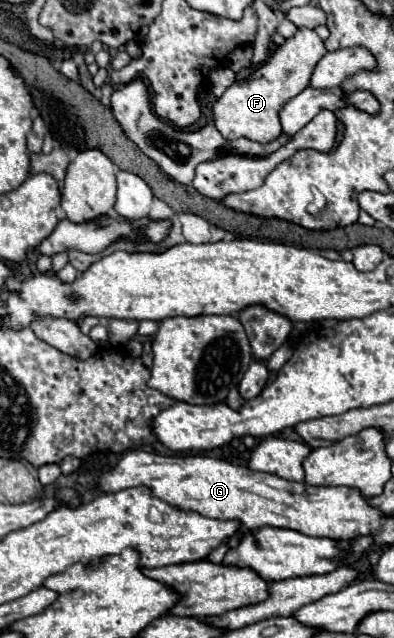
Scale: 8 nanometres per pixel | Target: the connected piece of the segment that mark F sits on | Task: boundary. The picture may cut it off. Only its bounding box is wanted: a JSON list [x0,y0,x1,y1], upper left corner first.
[213,28,327,144]

